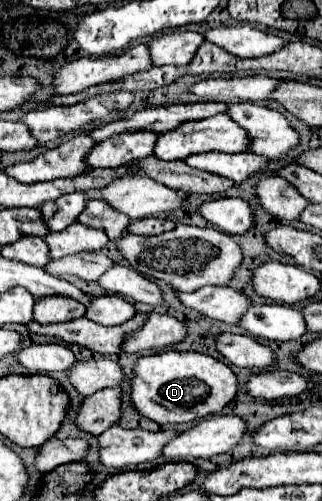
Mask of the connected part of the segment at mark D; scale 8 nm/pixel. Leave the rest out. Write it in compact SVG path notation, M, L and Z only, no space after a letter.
M164 351L158 355L140 357L132 379L132 403L140 415L160 423L192 423L206 415L220 413L234 401L238 393L238 377L232 369L204 353Z

